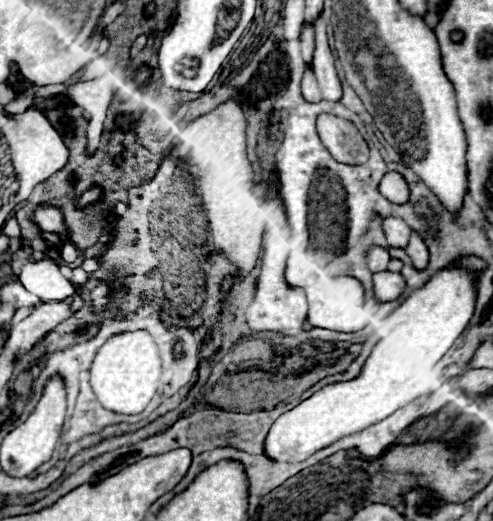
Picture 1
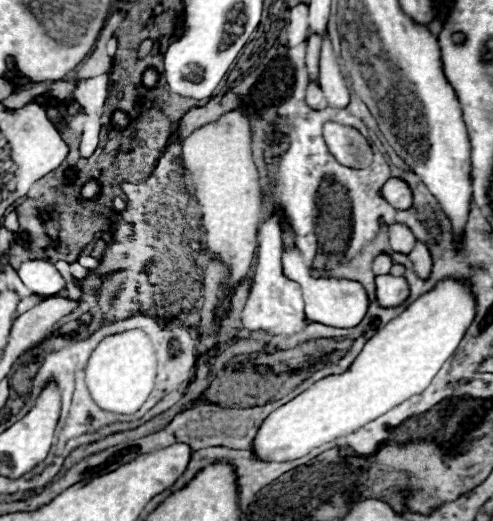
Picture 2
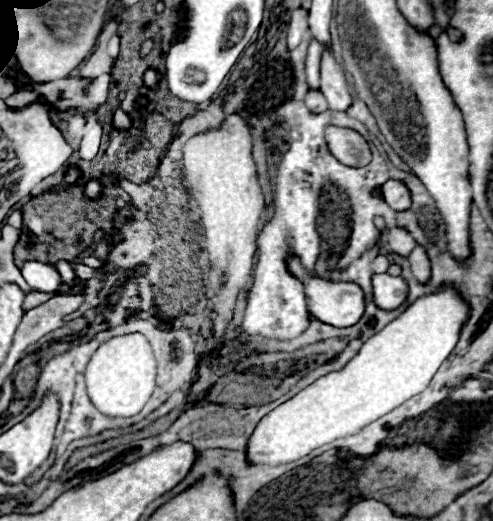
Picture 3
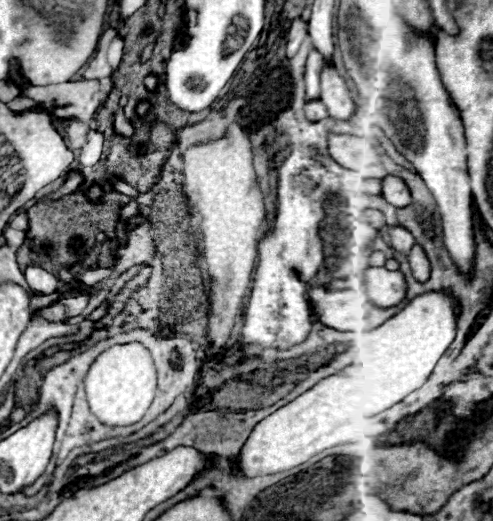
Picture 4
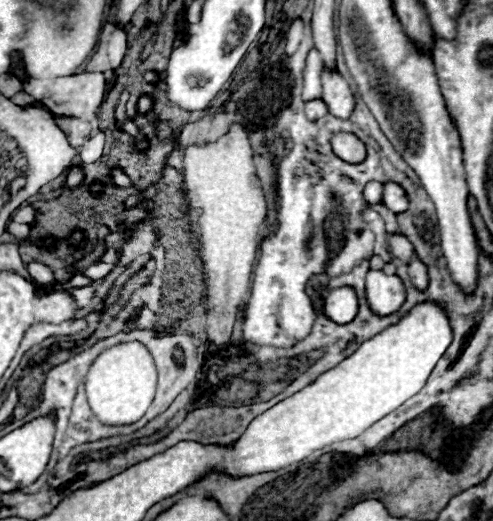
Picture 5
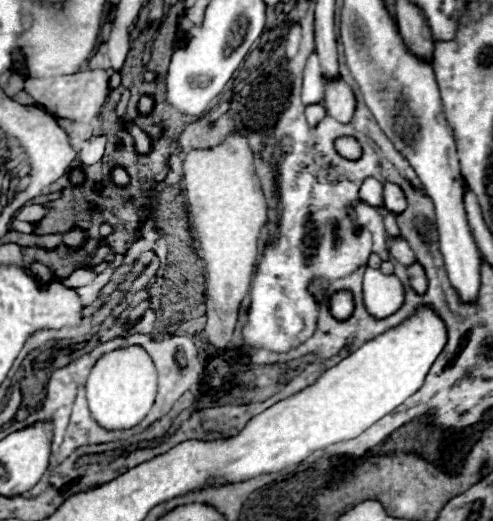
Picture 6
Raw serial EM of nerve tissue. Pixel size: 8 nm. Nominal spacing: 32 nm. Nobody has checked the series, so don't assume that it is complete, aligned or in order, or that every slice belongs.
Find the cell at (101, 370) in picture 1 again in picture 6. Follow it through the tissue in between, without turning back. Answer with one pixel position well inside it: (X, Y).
(121, 389)

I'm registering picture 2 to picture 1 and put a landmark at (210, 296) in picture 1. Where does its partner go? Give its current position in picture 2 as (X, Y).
(205, 292)

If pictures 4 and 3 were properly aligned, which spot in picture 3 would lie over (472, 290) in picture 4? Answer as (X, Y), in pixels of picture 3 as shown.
(472, 295)

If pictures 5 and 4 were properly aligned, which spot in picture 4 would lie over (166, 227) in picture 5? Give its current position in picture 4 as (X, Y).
(166, 232)

